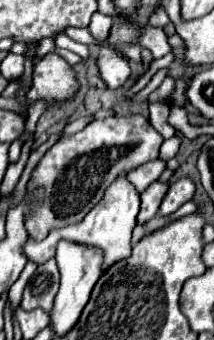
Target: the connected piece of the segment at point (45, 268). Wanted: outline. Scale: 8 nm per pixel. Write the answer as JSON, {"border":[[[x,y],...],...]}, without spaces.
{"border":[[[54,258],[40,264],[36,274],[24,288],[20,306],[24,310],[44,308],[46,312],[50,312],[52,304],[54,304],[54,296],[58,292],[58,280],[60,280],[60,274],[58,274],[58,266],[56,266]]]}

